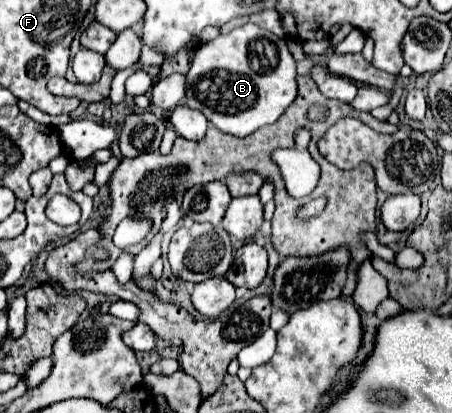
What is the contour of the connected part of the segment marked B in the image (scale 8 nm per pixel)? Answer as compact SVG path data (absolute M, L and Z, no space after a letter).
M248 23L228 35L218 35L194 53L190 71L186 73L184 103L190 109L202 111L220 131L246 137L274 123L294 101L296 93L296 61L286 41Z

